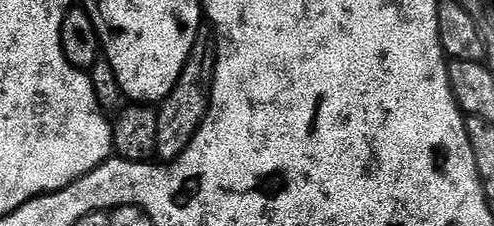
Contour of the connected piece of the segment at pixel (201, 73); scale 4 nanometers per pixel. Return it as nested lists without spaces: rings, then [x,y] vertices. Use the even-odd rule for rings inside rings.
[[[209,29],[197,32],[197,40],[187,57],[187,65],[183,65],[183,73],[179,81],[171,89],[171,93],[156,108],[159,121],[159,133],[155,133],[157,142],[156,158],[163,163],[178,159],[191,145],[195,133],[199,133],[201,122],[209,108],[209,88],[213,82],[213,70],[217,60],[217,40]]]

